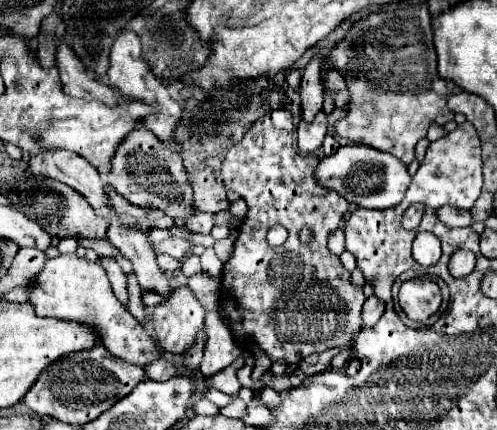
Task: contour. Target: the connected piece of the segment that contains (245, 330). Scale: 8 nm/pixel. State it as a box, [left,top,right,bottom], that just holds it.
[220,109,366,363]

